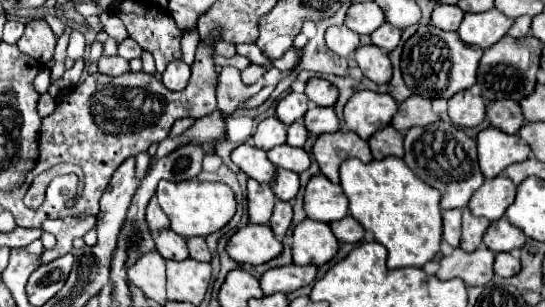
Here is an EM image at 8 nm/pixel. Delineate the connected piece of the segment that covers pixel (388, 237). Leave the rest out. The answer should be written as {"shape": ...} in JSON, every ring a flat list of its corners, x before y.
{"shape":[[400,157,372,163,348,159,340,165,340,185,350,201,350,215,388,249,388,269,424,267,438,253,442,241,440,193,420,181]]}

